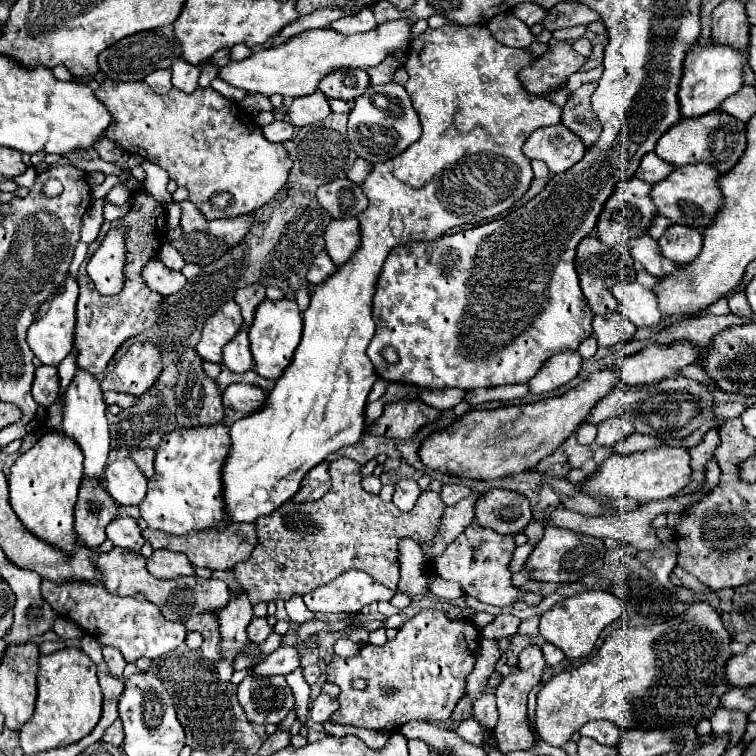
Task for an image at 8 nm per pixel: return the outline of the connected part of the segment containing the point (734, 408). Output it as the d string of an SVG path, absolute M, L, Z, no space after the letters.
M733 402L733 404L715 406L715 416L723 416L723 420L729 420L729 418L739 416L745 408L747 408L747 404L743 404L743 402Z

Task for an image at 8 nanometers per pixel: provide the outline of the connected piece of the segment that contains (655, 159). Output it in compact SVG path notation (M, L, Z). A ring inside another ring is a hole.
M651 152L651 154L643 156L641 166L637 168L635 176L637 176L639 180L649 182L649 184L657 184L657 182L661 182L663 178L667 178L669 172L673 172L673 168L675 168L675 166L671 166L669 162L659 160L659 156L657 156L655 152Z

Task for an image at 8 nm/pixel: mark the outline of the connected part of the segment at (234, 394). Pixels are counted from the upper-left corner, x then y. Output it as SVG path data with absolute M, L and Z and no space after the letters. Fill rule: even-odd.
M231 384L223 390L223 404L225 408L233 408L237 412L251 414L259 410L265 402L267 394L251 384Z

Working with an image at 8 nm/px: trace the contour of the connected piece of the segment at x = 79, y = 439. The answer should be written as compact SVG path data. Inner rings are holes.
M77 368L71 384L65 388L65 392L61 392L61 428L65 434L73 436L75 442L79 444L79 448L83 450L85 456L85 476L93 476L93 478L103 478L103 470L105 470L105 462L107 462L107 452L109 452L109 428L107 428L107 406L103 402L101 396L101 384L95 376L91 376L87 370Z

